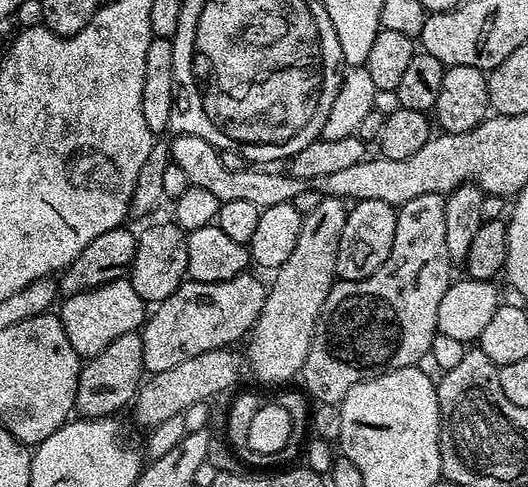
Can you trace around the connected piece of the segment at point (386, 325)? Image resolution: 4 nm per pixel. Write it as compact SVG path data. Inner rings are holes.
M422 193L422 197L414 197L411 201L399 204L396 207L394 245L390 245L390 257L386 257L386 261L382 261L382 265L378 265L378 269L374 269L374 273L370 273L370 277L362 277L358 281L345 279L332 284L330 293L326 297L326 305L322 305L320 320L312 338L312 348L310 353L306 353L306 361L304 362L304 370L302 372L304 387L313 395L313 400L316 403L335 403L339 405L346 397L346 393L350 393L350 389L354 389L354 385L358 385L363 379L370 379L374 375L382 375L384 372L393 371L394 369L417 366L421 362L419 359L423 355L425 358L431 352L432 342L438 334L436 329L438 325L438 304L442 302L442 297L446 294L448 286L454 282L454 274L452 275L454 264L450 253L446 253L446 205L444 200L445 196L442 195Z

